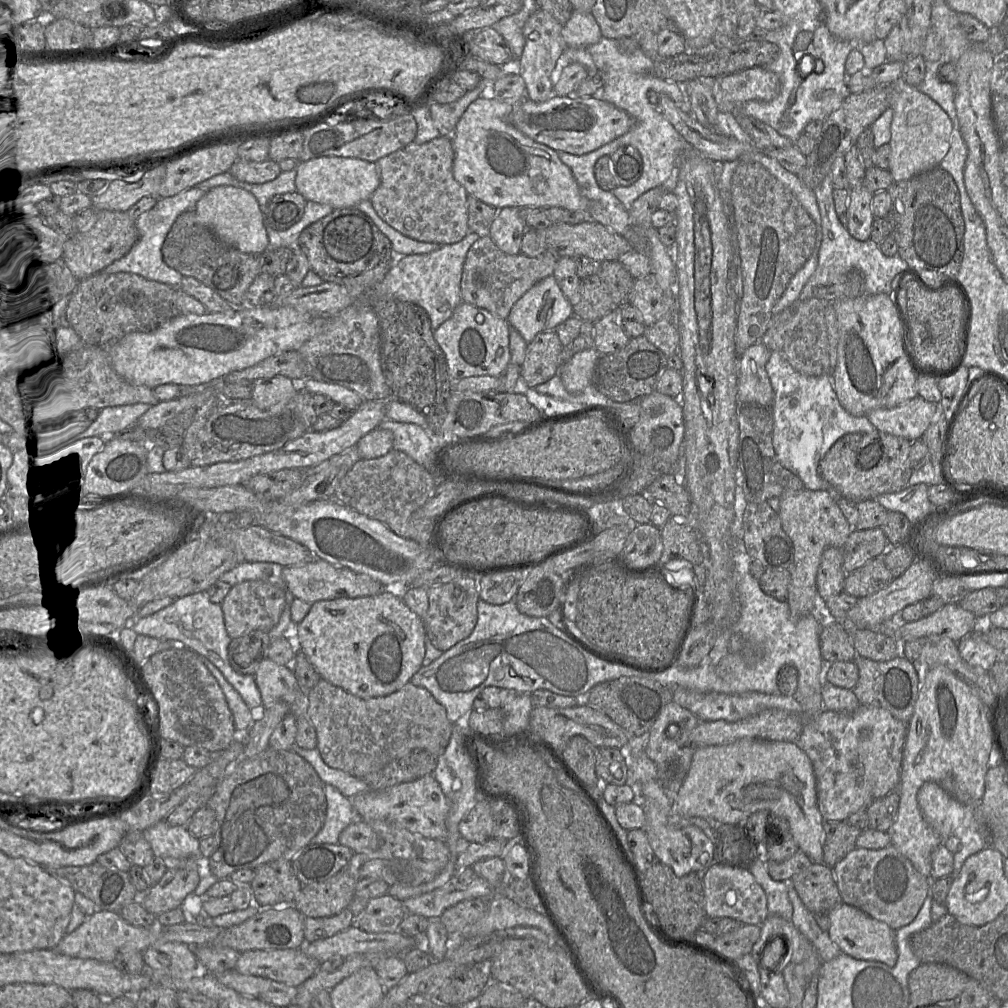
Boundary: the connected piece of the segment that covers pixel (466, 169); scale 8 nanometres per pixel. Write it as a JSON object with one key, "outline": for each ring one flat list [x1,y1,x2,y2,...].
{"outline":[[480,97,473,101,450,135,454,151,453,176,465,188,468,195,496,208,533,207,548,209,560,207,570,211,585,211,589,214,604,215,601,203,583,196,571,169,557,155,557,151,527,137,507,122,513,105]]}

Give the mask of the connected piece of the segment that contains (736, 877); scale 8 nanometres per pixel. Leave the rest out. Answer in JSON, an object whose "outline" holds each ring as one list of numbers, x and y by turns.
{"outline":[[714,863,702,873,704,910,708,918,728,917,742,925,761,925,768,917,767,898,753,874,745,867,730,867]]}

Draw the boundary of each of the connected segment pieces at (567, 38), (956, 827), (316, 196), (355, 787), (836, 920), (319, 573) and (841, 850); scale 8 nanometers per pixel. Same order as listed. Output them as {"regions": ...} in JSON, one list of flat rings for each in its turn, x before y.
{"regions":[[[573,10,569,20,562,27,562,37,566,48,579,48,597,43,601,31,592,13]],[[925,782,917,792,917,802,922,815,932,830,953,856,953,870,949,875,955,877,961,870,965,860,986,846,988,843,978,831,976,815,971,805,964,805,949,796,937,783]],[[324,156,296,166,296,191,307,201,329,205,333,209,345,207,355,208,364,200,369,200,380,183,376,163,357,158]],[[293,744,290,748,306,760,315,770,324,784,335,787,344,797,351,798,368,790,370,787,361,779,340,769,329,767,321,758,318,749,303,749]],[[841,903,828,912,831,940,838,945,842,953,855,959,881,962,894,966,897,962,895,931,885,922,876,920,858,908]],[[314,559,303,565,283,567,282,577,293,597,311,605,318,601,334,600,342,597,360,598,375,596,386,589,384,585,367,575,355,573,344,567,337,567,322,559]],[[825,819,823,829,823,862,833,868,856,848,856,839,861,830,846,821,828,821]]]}

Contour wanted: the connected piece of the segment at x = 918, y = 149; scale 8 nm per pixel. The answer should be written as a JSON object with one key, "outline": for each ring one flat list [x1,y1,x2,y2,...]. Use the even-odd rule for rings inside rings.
{"outline":[[866,71,846,76,847,94,861,93,884,85,889,89,889,107,893,111,891,138,888,143,890,146,888,171,894,182,900,182,940,165,950,147,952,125,948,116,935,102,902,78,891,84,879,84,872,80]]}

